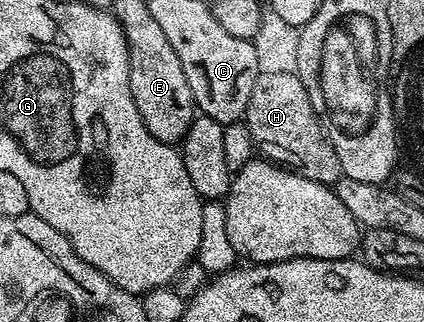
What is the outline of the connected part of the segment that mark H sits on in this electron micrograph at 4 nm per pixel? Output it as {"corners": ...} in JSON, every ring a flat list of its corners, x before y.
{"corners":[[260,74,249,96,245,121,258,153,264,159,294,170,322,186,331,186,335,181,340,181,343,169,337,160,337,152,333,152,331,139,319,120,316,103,305,84,301,84,298,74]]}

